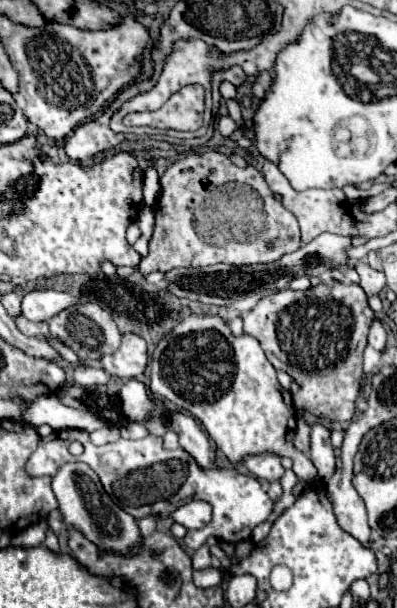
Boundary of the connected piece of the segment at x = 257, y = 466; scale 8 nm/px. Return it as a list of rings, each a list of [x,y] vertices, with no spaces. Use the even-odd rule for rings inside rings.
[[[247,455],[243,459],[243,463],[255,477],[267,479],[267,481],[281,479],[281,475],[285,471],[279,455]]]

